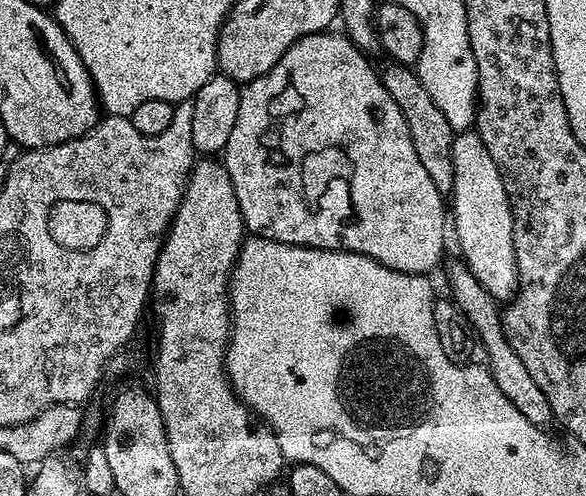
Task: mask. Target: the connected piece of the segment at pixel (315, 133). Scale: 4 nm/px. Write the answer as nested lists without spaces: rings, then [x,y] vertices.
[[[331,33],[310,34],[298,38],[287,49],[285,56],[281,56],[281,60],[277,60],[277,64],[273,64],[273,68],[265,72],[265,76],[246,83],[239,91],[241,104],[237,108],[237,121],[233,123],[229,144],[221,152],[221,161],[229,172],[233,192],[237,192],[237,204],[241,208],[243,225],[257,238],[318,250],[348,250],[354,254],[369,256],[397,272],[430,275],[431,269],[439,261],[444,261],[443,245],[447,238],[449,242],[449,210],[445,205],[445,198],[433,184],[432,177],[425,172],[421,160],[417,160],[417,151],[413,149],[413,140],[409,136],[409,124],[405,124],[401,108],[393,104],[393,96],[389,96],[380,71],[371,67],[372,59],[358,50],[346,33]]]

